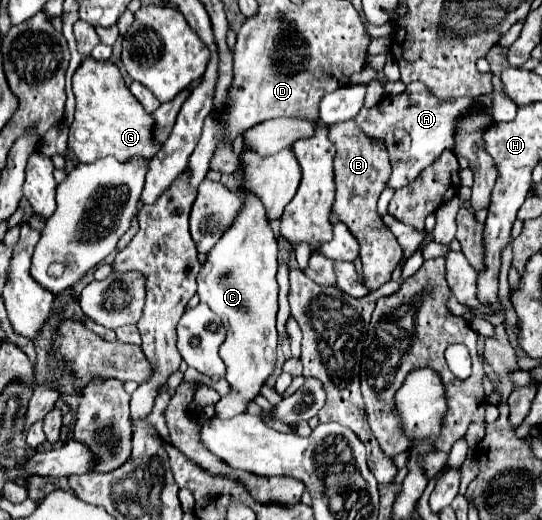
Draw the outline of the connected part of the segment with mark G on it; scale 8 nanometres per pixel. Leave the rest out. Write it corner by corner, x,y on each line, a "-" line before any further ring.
85,58
73,76
73,92
77,98
77,110
69,128
69,148
75,152
79,162
95,162
105,156
113,156
119,162
129,162
131,158
151,160
157,154
161,144
151,136
155,120
129,92
113,62
95,62
93,58

